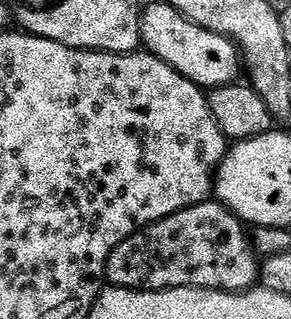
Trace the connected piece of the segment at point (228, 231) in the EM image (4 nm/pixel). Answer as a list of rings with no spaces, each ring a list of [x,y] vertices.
[[[209,198],[203,200],[201,204],[190,206],[186,210],[178,210],[174,214],[170,214],[150,226],[146,226],[141,232],[136,232],[130,238],[126,238],[126,242],[119,244],[114,250],[114,254],[110,254],[106,269],[106,280],[111,287],[125,288],[131,292],[165,292],[171,288],[209,288],[219,292],[247,292],[248,289],[255,288],[258,284],[258,257],[252,250],[249,233],[241,220],[227,206]]]

